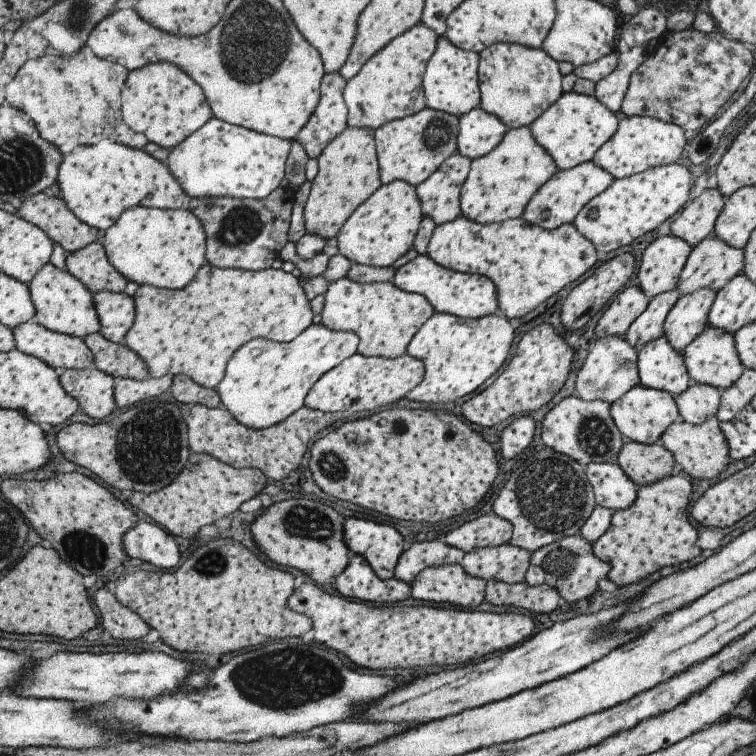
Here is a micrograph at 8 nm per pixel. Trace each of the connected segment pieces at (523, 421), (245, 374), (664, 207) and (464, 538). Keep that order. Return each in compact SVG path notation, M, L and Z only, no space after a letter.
M522 417L514 420L506 426L500 438L500 454L506 460L512 460L520 452L526 450L526 446L532 442L536 434L536 424L529 417Z
M312 323L306 330L302 331L298 336L294 337L291 341L287 343L280 343L278 341L270 341L264 338L252 339L248 344L244 344L240 350L236 351L236 354L232 355L232 358L227 363L225 369L225 375L223 379L217 386L217 392L221 398L222 406L226 407L231 413L232 416L243 424L251 429L265 429L269 426L274 426L279 422L282 422L285 418L288 418L291 414L294 414L298 409L302 408L305 405L305 398L309 390L314 386L315 382L326 372L332 370L335 366L338 366L341 362L350 358L357 352L357 346L359 343L359 336L352 331L333 331L330 330L324 323L314 324Z
M670 163L644 172L614 179L610 186L592 198L574 219L574 226L600 252L614 252L622 246L632 244L633 240L652 232L670 216L676 214L692 197L692 174L682 163Z
M486 514L450 530L444 536L444 542L469 553L477 548L504 545L511 539L512 533L510 522L494 514Z

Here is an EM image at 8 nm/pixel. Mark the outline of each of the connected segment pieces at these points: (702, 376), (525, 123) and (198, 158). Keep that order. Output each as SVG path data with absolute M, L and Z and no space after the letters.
M708 326L682 352L684 362L693 382L710 385L720 390L730 388L744 372L745 366L739 359L733 334Z
M496 43L479 52L479 107L497 116L508 129L529 127L564 93L558 61L540 49L516 43Z
M212 117L199 128L171 149L166 160L172 176L176 178L184 192L191 198L232 197L239 199L263 199L280 187L286 172L286 158L290 154L292 141L272 135L265 135L240 125Z

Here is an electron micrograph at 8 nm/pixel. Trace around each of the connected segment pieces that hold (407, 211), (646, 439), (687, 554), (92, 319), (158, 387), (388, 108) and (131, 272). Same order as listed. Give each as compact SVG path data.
M402 179L381 184L378 190L350 215L337 234L339 253L352 263L392 267L392 264L413 246L423 217L415 186Z
M642 385L631 388L611 404L611 415L625 440L649 445L660 442L664 431L680 419L674 396Z
M684 474L668 475L652 484L638 488L638 498L631 507L613 511L608 530L593 542L596 558L611 564L607 578L619 587L640 582L664 566L682 564L700 556L696 546L699 533L687 521L686 507L690 502L692 483Z
M49 262L34 275L28 286L36 307L36 314L32 320L35 323L52 332L81 339L100 330L101 324L93 301L93 293L66 269L58 269Z
M172 375L163 377L149 376L146 379L129 379L124 377L113 377L115 403L120 408L129 408L160 397L164 392L169 392L173 381Z
M420 22L374 54L354 78L347 80L344 87L347 126L377 129L389 121L408 117L426 107L423 76L439 38L434 29Z
M145 206L126 209L118 220L102 233L101 242L112 266L115 266L128 282L136 282L139 285L152 285L172 291L183 289L192 282L199 268L207 262L205 227L189 209L155 209Z

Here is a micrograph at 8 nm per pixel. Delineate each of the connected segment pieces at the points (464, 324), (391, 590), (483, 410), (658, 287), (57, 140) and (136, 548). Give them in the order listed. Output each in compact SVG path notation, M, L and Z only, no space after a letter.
M434 313L413 336L406 354L419 358L425 366L422 382L405 397L424 404L450 404L462 396L476 392L490 376L498 372L498 368L508 360L510 346L514 340L514 328L504 314L492 313L477 319L457 317L448 313Z
M352 555L344 572L335 578L334 586L346 598L376 604L392 604L392 602L399 604L411 596L408 583L396 578L380 580L369 562L360 555Z
M550 324L536 326L534 330L526 332L524 338L518 342L516 354L510 358L502 374L487 389L474 394L470 400L462 404L463 418L468 422L492 428L510 416L542 408L556 396L556 392L568 380L570 368L573 368L573 358L572 348L554 332Z
M670 234L653 241L643 253L638 286L649 298L678 288L681 270L692 252L685 240Z
M84 45L74 56L49 53L28 59L6 85L6 103L23 110L36 124L40 136L54 144L62 154L70 154L77 146L95 145L104 139L142 150L149 143L146 135L130 130L120 118L120 96L128 70L98 58L88 48Z
M152 522L133 526L124 535L123 545L131 560L150 562L164 570L170 570L180 562L182 550L178 540Z

